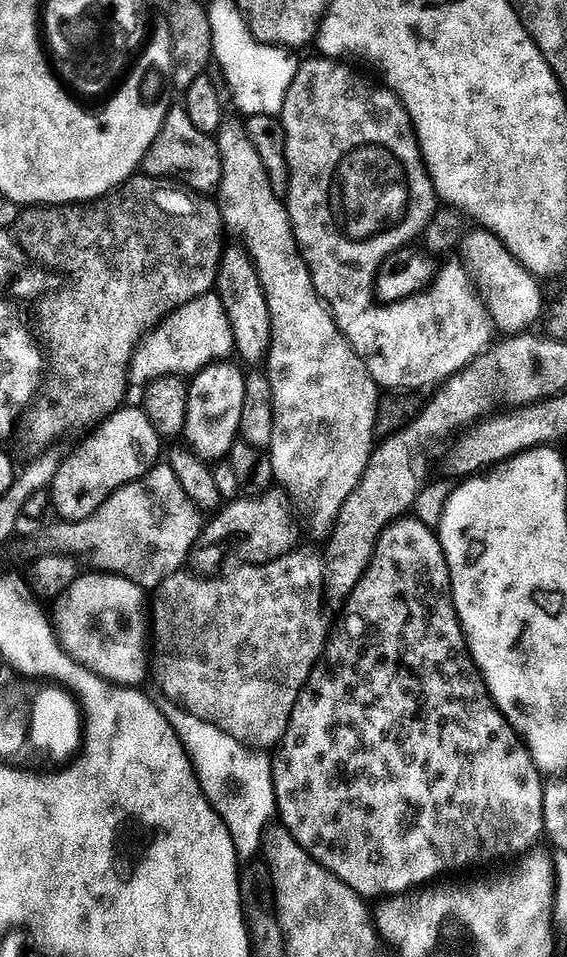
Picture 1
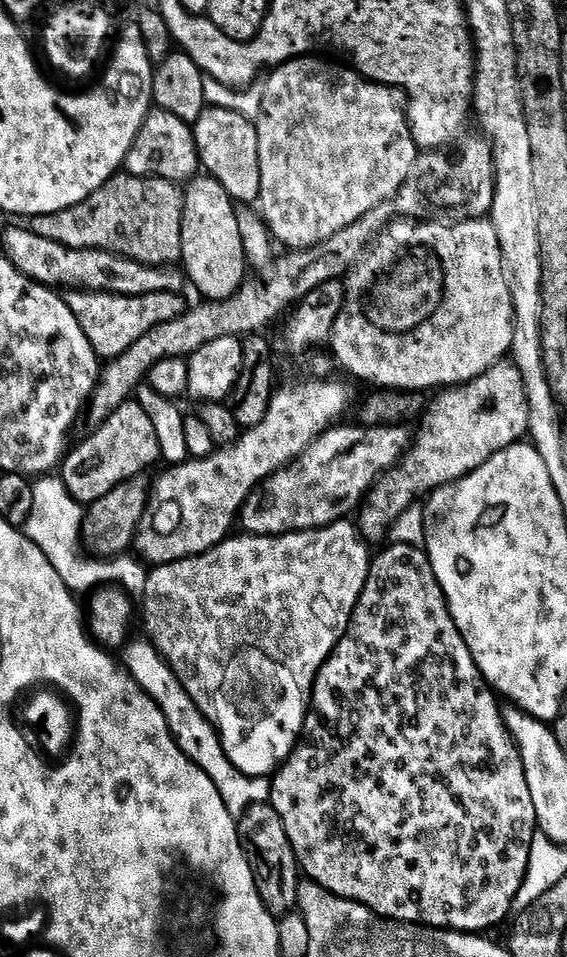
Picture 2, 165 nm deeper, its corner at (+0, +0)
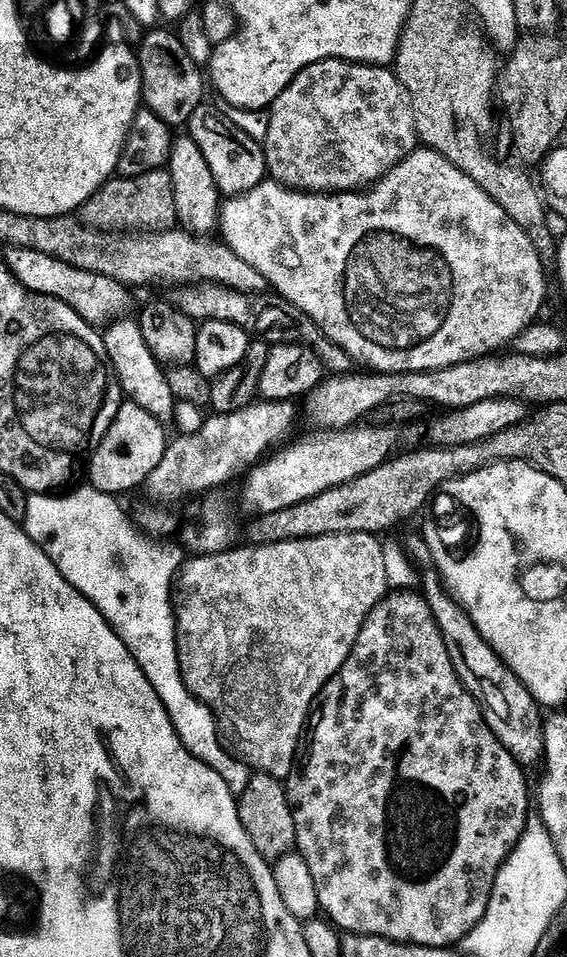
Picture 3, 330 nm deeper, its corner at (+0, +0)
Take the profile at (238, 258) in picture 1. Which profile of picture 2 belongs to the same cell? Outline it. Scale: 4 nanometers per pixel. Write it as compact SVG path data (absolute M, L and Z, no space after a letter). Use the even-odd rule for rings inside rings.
M204 174L190 180L187 188L183 193L181 259L183 265L186 264L189 283L196 286L203 295L201 297L207 301L222 301L228 294L236 292L248 274L248 255L241 236L242 221L236 214L235 203L216 179Z

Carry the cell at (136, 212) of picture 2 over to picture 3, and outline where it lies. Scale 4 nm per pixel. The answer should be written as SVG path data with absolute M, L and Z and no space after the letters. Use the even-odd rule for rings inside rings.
M146 170L141 176L113 178L84 203L78 216L87 227L109 234L155 234L173 231L177 221L171 178L164 170Z

